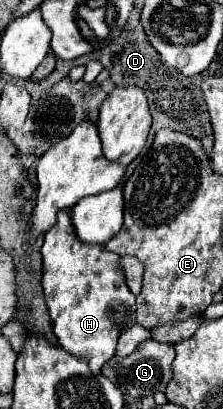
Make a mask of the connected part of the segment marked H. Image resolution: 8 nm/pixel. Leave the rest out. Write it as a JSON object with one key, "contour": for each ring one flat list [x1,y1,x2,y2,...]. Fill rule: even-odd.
{"contour":[[60,211,52,229,46,231,42,257,42,287,52,317,54,335,66,351,88,357,90,369,98,373,102,365,114,357,120,331,126,331,136,323,136,297,128,289,118,267,120,257,100,245,84,245,74,235,68,211],[120,305,124,305,126,309,114,309]]}

